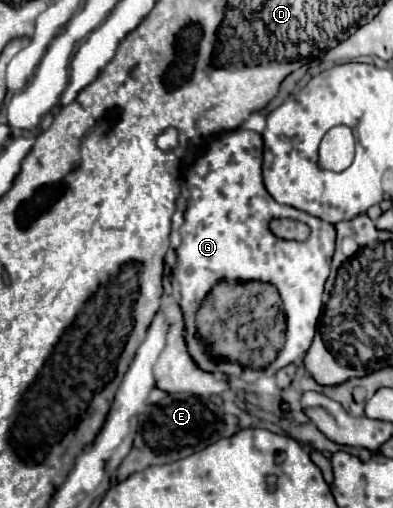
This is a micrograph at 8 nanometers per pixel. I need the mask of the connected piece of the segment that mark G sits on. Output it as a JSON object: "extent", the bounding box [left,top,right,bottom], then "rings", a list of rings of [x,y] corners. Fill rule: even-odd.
{"extent":[176,128,336,374],"rings":[[[236,128],[230,132],[216,134],[210,142],[204,146],[206,150],[202,156],[198,156],[186,170],[184,174],[184,184],[190,192],[188,198],[188,208],[184,212],[184,224],[180,226],[180,236],[182,242],[176,248],[176,282],[180,284],[180,308],[184,314],[184,324],[186,324],[186,338],[188,340],[198,340],[196,334],[196,324],[192,318],[192,312],[198,312],[206,292],[214,288],[222,278],[230,282],[246,282],[246,280],[264,280],[270,282],[278,288],[280,298],[284,302],[286,310],[286,344],[284,350],[280,350],[278,358],[266,368],[270,374],[276,374],[280,368],[298,362],[306,356],[308,348],[312,346],[314,334],[316,334],[316,324],[322,312],[322,294],[324,294],[324,284],[330,274],[330,262],[334,254],[334,240],[336,240],[336,230],[334,224],[322,222],[316,216],[310,216],[306,212],[300,212],[292,206],[284,206],[274,202],[274,198],[266,192],[264,182],[262,182],[262,136],[258,132],[246,130],[246,128]],[[274,218],[294,218],[298,222],[304,222],[310,226],[310,236],[304,242],[294,242],[294,240],[284,240],[278,238],[270,232],[268,224]]]}

